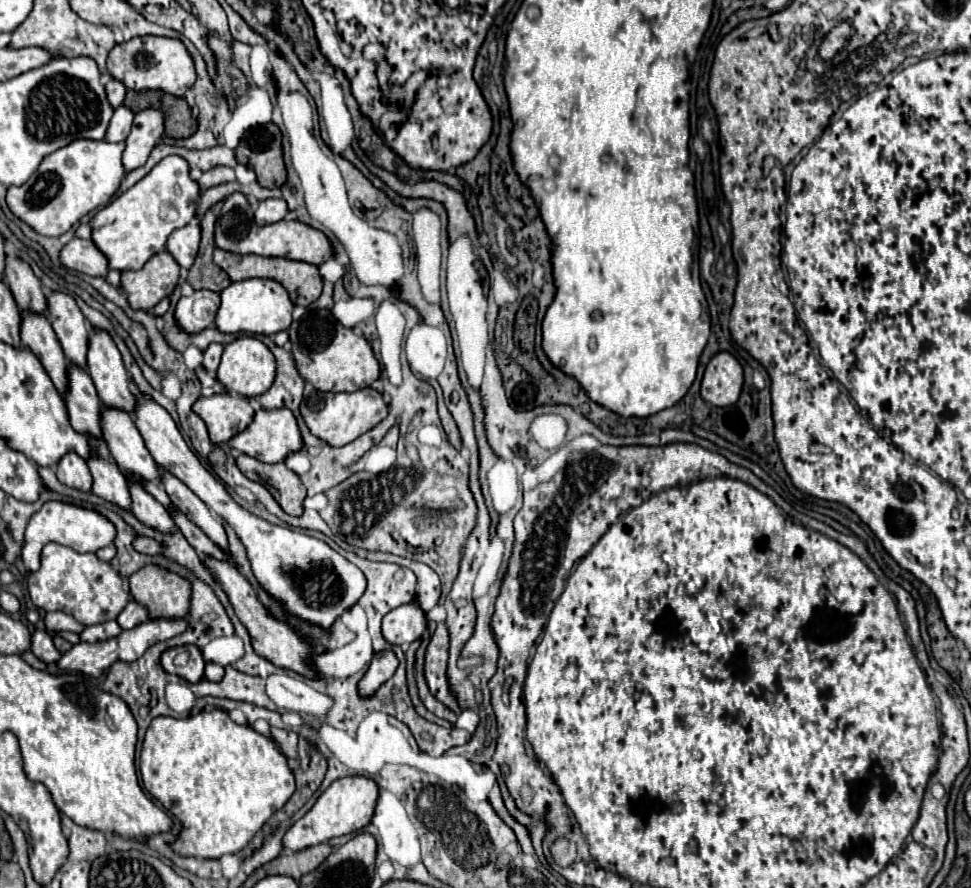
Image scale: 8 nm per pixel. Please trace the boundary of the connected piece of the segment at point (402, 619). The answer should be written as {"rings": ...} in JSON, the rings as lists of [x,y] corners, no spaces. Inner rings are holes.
{"rings":[[[402,605],[392,609],[382,619],[382,635],[390,645],[410,645],[412,641],[420,639],[426,631],[426,617],[424,611],[414,605]]]}

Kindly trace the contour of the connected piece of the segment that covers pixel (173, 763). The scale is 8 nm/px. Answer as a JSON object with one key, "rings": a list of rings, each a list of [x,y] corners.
{"rings":[[[220,709],[184,719],[156,717],[142,743],[140,773],[144,789],[182,823],[182,831],[170,847],[184,857],[220,859],[226,853],[238,853],[294,793],[294,775],[278,745],[252,727],[236,725]]]}

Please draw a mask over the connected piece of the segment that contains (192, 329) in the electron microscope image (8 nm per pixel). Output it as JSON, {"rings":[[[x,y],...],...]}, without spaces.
{"rings":[[[194,291],[190,297],[180,297],[174,311],[174,319],[176,319],[176,325],[188,335],[196,335],[214,323],[214,311],[202,311],[202,317],[194,311],[194,303],[198,299],[208,299],[216,307],[220,305],[220,295],[214,291]]]}

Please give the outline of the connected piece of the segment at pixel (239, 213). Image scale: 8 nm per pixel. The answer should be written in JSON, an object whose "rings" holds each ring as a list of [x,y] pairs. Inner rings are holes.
{"rings":[[[232,193],[222,201],[214,237],[216,237],[216,247],[230,253],[240,253],[240,255],[254,253],[260,257],[284,257],[292,261],[304,261],[316,267],[332,257],[332,245],[328,237],[322,231],[312,229],[310,225],[304,225],[298,221],[278,221],[272,225],[258,227],[252,219],[252,209],[242,193]]]}

